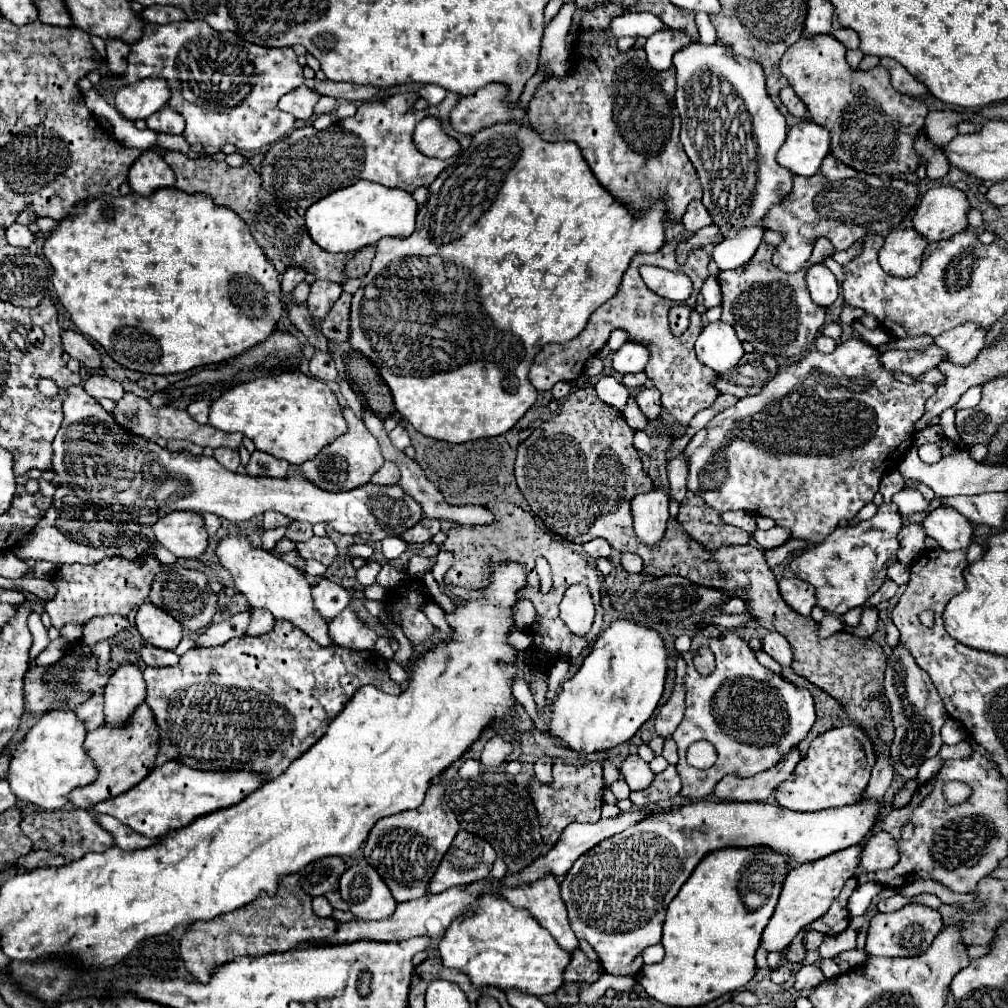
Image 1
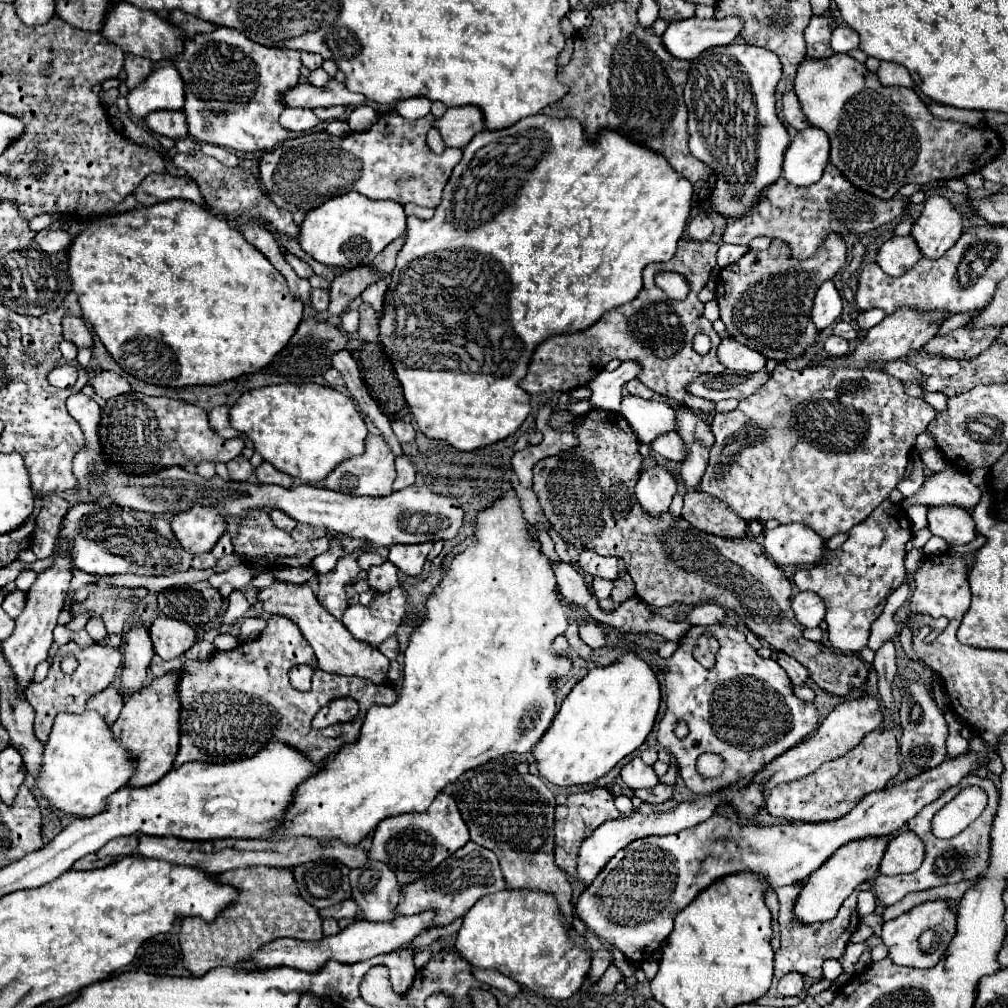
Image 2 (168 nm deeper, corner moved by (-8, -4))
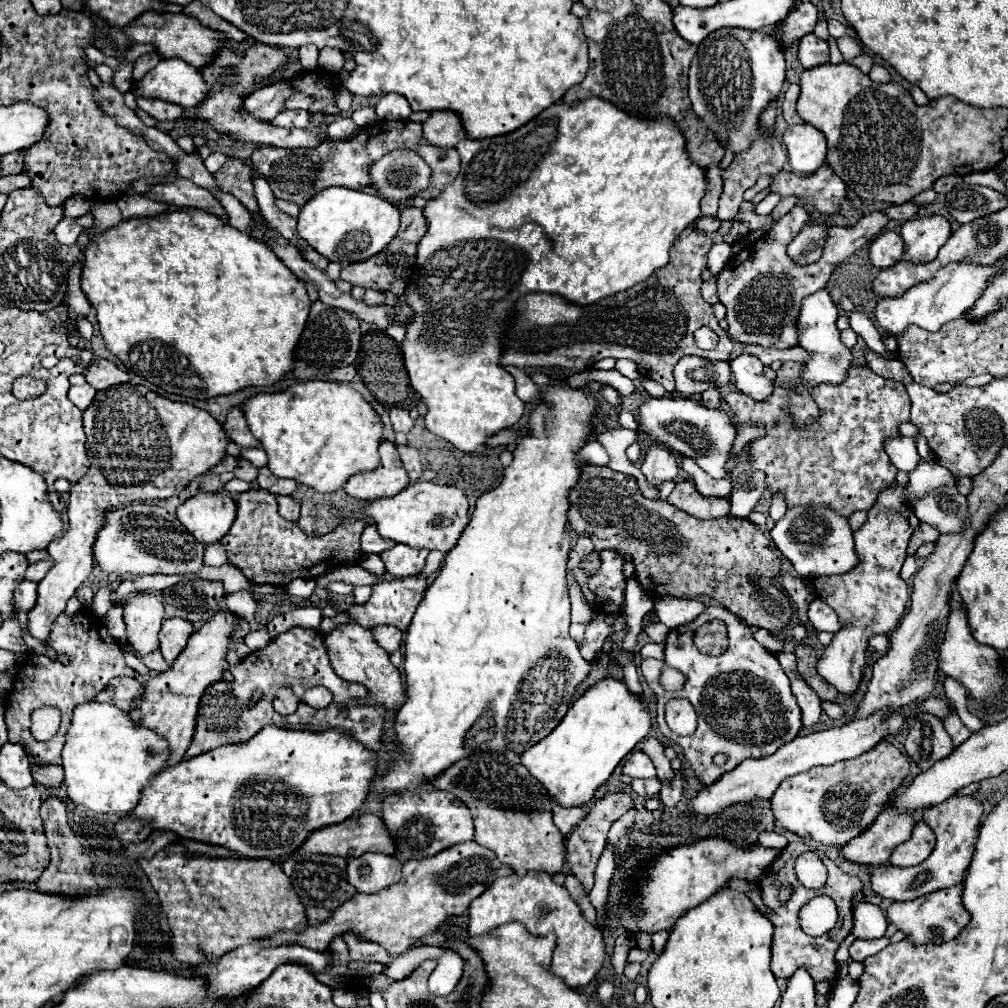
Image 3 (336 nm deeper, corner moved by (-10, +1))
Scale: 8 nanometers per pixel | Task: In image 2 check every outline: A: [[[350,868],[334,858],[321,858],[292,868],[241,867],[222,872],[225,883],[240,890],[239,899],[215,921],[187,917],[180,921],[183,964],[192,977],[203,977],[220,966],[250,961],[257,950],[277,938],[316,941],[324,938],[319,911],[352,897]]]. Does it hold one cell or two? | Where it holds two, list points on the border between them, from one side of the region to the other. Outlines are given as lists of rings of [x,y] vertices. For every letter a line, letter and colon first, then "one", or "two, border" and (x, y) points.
A: two, border (292, 868), (291, 871), (297, 886), (297, 892), (318, 911)

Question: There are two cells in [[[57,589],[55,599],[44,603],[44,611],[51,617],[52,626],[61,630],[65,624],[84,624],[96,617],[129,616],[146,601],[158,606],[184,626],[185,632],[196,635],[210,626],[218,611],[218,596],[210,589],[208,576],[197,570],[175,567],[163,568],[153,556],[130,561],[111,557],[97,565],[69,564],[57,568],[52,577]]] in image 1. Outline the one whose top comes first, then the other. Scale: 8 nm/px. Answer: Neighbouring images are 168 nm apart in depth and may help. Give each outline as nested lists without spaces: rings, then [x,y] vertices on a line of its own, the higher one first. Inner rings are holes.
[[[153,556],[138,561],[111,557],[100,560],[97,565],[62,565],[52,577],[57,595],[55,599],[44,603],[44,611],[47,611],[52,626],[57,630],[61,630],[65,624],[83,625],[88,620],[101,616],[127,617],[135,608],[148,601],[153,579],[162,569],[162,563]]]
[[[183,567],[163,568],[153,579],[148,601],[180,622],[185,632],[196,635],[210,626],[213,616],[218,611],[218,596],[209,586],[208,576],[203,572]]]

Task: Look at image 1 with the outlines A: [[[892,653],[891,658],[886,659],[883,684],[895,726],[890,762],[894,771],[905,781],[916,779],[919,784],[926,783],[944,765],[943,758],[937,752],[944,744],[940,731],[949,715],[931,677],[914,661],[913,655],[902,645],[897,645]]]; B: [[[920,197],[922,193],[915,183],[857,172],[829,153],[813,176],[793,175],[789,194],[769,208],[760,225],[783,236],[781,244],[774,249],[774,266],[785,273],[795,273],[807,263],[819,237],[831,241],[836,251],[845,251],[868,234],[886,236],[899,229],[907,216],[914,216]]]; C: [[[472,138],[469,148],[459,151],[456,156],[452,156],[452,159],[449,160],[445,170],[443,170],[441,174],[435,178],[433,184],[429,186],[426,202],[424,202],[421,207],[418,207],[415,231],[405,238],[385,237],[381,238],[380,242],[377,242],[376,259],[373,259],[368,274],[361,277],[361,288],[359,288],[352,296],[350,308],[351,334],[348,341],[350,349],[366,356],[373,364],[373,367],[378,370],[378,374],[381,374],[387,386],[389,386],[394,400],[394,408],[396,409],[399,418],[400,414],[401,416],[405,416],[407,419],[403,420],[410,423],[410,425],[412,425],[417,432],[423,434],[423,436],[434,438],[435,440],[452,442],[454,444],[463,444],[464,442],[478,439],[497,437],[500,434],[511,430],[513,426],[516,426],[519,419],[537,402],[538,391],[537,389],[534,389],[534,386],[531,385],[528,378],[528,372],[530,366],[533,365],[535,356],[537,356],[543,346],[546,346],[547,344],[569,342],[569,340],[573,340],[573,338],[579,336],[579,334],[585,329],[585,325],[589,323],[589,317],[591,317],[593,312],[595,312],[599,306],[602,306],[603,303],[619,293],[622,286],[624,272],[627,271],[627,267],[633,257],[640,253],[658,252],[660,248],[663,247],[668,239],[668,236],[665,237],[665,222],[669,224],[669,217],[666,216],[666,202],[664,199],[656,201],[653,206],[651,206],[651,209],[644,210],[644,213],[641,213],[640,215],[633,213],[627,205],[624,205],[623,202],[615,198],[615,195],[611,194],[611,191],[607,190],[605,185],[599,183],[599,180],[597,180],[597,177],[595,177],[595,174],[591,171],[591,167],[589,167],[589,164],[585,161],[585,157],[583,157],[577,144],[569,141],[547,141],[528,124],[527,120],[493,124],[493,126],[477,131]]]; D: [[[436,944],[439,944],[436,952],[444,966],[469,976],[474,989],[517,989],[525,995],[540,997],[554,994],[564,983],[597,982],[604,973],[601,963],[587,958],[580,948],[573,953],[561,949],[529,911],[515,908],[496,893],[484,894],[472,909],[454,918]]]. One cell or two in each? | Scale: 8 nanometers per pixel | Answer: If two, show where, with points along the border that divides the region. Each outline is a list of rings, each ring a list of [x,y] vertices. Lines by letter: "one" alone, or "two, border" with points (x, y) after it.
A: two, border (937, 754), (929, 757), (919, 767), (916, 778)
B: one
C: one
D: two, border (572, 953), (570, 962), (562, 973), (564, 982)

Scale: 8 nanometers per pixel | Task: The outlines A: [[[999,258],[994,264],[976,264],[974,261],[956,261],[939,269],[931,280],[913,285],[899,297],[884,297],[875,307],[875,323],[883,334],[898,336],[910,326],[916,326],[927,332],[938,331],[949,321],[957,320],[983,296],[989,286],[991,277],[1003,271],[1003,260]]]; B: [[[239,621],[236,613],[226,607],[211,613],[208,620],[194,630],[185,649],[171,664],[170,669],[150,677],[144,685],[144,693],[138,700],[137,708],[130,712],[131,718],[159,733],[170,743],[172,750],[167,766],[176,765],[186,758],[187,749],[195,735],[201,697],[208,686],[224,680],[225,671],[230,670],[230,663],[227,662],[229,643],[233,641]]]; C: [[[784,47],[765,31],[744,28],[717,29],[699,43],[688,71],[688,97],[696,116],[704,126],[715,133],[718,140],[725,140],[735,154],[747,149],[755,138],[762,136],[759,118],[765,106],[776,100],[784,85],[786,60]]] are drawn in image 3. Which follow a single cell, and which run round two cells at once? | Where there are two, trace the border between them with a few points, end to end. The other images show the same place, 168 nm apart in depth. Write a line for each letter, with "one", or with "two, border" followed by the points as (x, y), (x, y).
A: one
B: one
C: one

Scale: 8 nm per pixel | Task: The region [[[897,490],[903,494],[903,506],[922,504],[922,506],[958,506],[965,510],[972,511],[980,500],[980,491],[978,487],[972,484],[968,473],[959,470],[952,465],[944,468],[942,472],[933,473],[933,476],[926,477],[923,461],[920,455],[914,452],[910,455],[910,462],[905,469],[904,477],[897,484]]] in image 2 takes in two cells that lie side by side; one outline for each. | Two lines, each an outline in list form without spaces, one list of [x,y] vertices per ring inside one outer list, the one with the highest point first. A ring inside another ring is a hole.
[[[914,452],[910,455],[910,462],[905,469],[904,477],[897,484],[896,489],[903,494],[903,498],[913,497],[913,495],[918,494],[918,491],[921,491],[926,479],[923,461],[920,455]]]
[[[952,465],[942,472],[933,473],[926,479],[921,491],[913,497],[904,498],[903,506],[922,504],[922,506],[958,506],[972,511],[980,500],[978,487],[972,484],[968,473]]]

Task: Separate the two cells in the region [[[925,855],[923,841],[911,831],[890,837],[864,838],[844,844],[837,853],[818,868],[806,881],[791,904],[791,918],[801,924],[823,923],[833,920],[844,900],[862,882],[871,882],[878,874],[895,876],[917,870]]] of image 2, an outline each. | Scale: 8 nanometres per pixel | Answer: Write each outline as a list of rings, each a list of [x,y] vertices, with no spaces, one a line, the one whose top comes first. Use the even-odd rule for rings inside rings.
[[[911,831],[900,832],[890,836],[879,865],[879,874],[895,876],[917,870],[925,855],[923,841]]]
[[[890,837],[864,838],[844,844],[837,853],[818,868],[806,881],[791,904],[791,918],[801,924],[823,923],[833,920],[844,900],[862,882],[871,882],[879,874],[879,865],[883,859]]]

